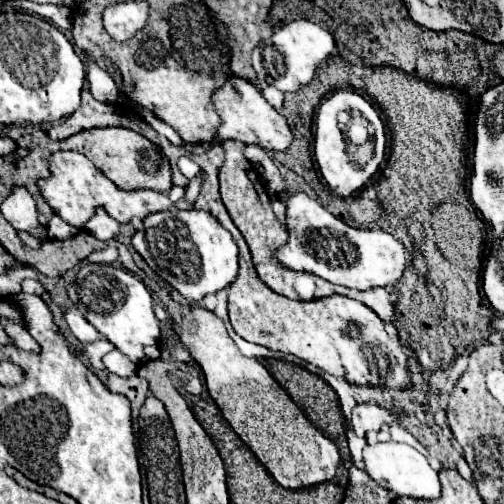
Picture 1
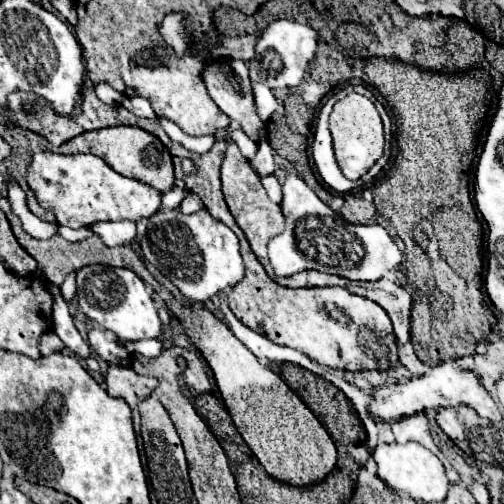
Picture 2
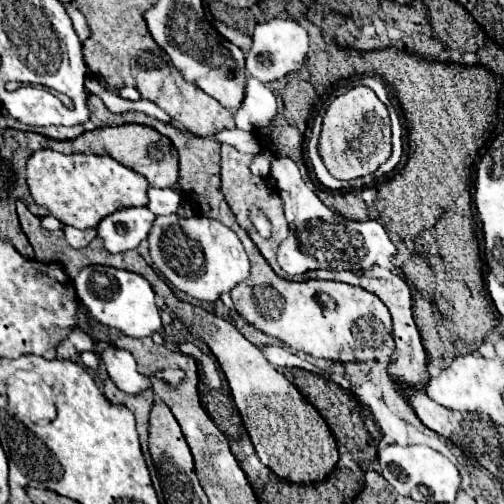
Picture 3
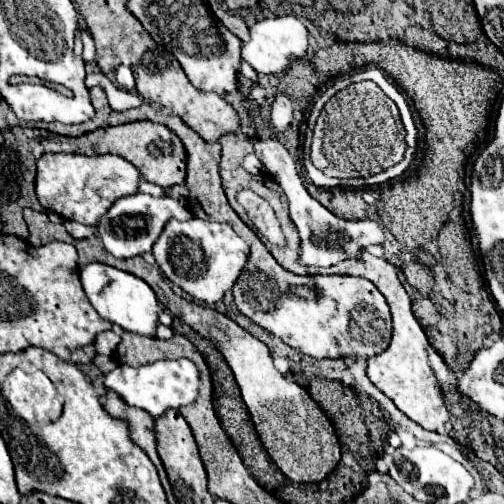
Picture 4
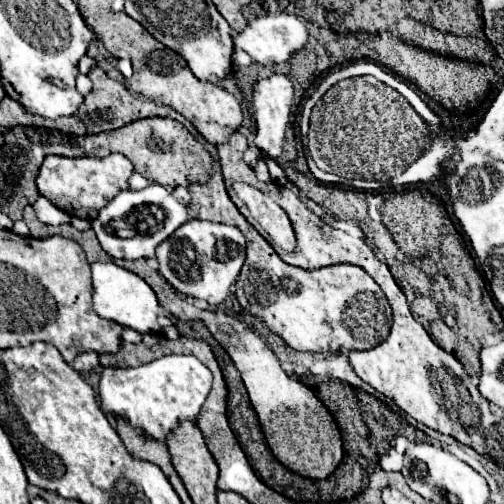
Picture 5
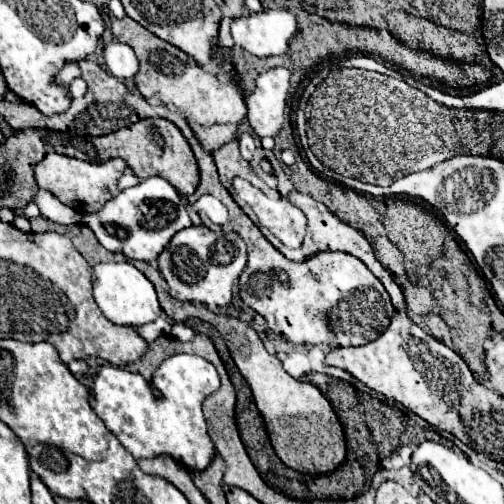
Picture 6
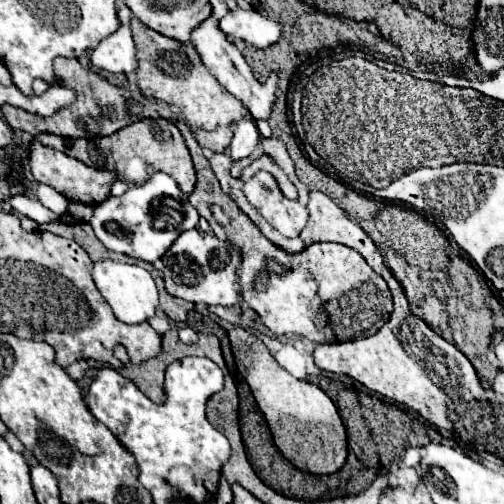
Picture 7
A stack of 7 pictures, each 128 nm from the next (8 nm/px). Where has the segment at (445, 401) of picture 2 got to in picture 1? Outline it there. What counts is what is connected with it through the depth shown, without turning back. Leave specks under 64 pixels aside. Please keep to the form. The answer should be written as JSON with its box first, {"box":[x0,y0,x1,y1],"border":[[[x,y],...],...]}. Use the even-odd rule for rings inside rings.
{"box":[348,404,396,436],"border":[[[358,404],[354,406],[348,424],[356,436],[366,436],[368,432],[378,432],[380,424],[392,424],[394,420],[396,416],[380,408],[378,404]]]}

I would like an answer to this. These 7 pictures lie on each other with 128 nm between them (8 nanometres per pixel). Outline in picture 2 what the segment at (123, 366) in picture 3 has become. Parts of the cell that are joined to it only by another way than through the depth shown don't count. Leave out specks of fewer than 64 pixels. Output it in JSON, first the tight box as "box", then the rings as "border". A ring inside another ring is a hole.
{"box":[88,326,128,362],"border":[[[100,326],[88,330],[88,342],[90,342],[90,348],[92,348],[102,360],[114,362],[116,358],[126,358],[126,356],[128,356],[126,348],[124,348],[124,346],[118,346],[118,344],[114,342],[112,334],[108,334],[106,330],[102,330]]]}

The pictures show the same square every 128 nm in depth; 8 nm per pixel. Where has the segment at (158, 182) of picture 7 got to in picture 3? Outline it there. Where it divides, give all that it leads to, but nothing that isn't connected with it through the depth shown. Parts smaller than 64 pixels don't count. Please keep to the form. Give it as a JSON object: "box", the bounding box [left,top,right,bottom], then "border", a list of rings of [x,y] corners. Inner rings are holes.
{"box":[96,206,156,254],"border":[[[146,206],[122,208],[106,216],[100,222],[100,228],[96,226],[96,232],[104,240],[106,250],[118,254],[118,252],[134,250],[144,238],[148,238],[154,218],[156,216]]]}

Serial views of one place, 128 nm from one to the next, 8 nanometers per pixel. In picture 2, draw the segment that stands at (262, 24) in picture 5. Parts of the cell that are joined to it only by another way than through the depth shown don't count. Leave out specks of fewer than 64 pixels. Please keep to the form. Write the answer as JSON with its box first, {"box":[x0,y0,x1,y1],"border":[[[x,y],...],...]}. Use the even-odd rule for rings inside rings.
{"box":[248,20,320,88],"border":[[[276,20],[260,36],[256,44],[256,56],[248,62],[250,80],[264,84],[268,88],[296,88],[308,70],[310,60],[316,54],[320,36],[314,28],[294,22],[294,20]]]}

